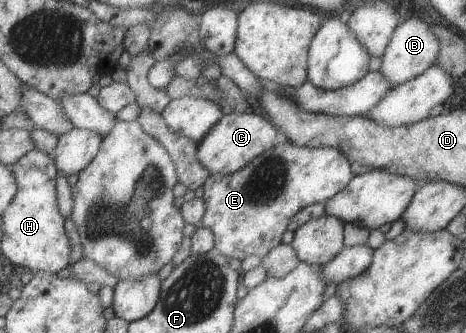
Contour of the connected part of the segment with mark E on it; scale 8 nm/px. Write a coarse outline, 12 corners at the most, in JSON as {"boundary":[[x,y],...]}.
{"boundary":[[272,147],[204,182],[204,228],[263,258],[355,176],[333,147]]}

